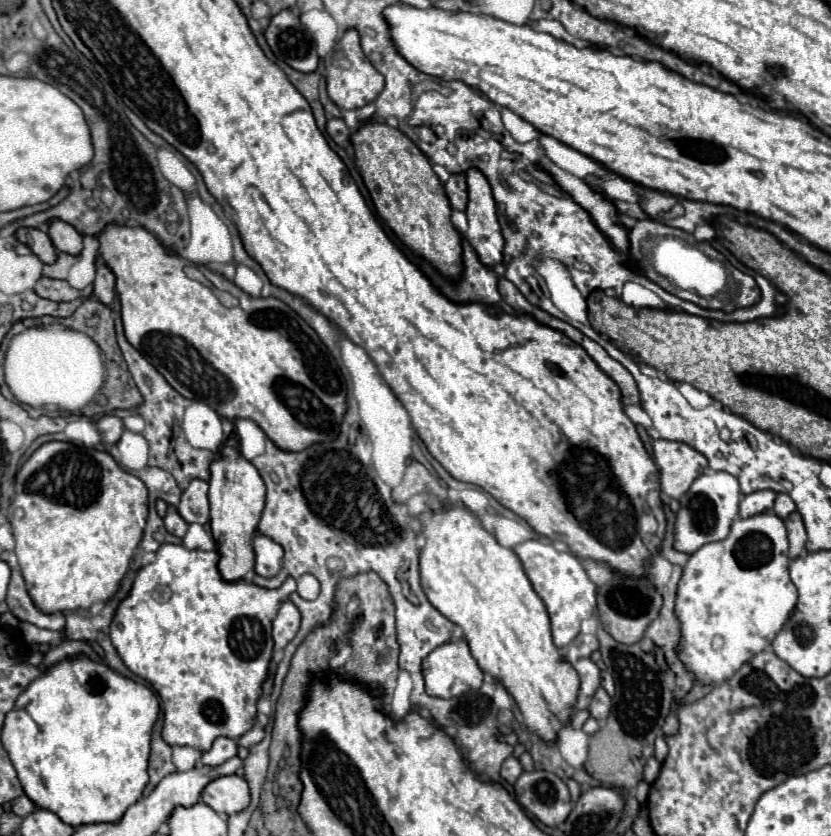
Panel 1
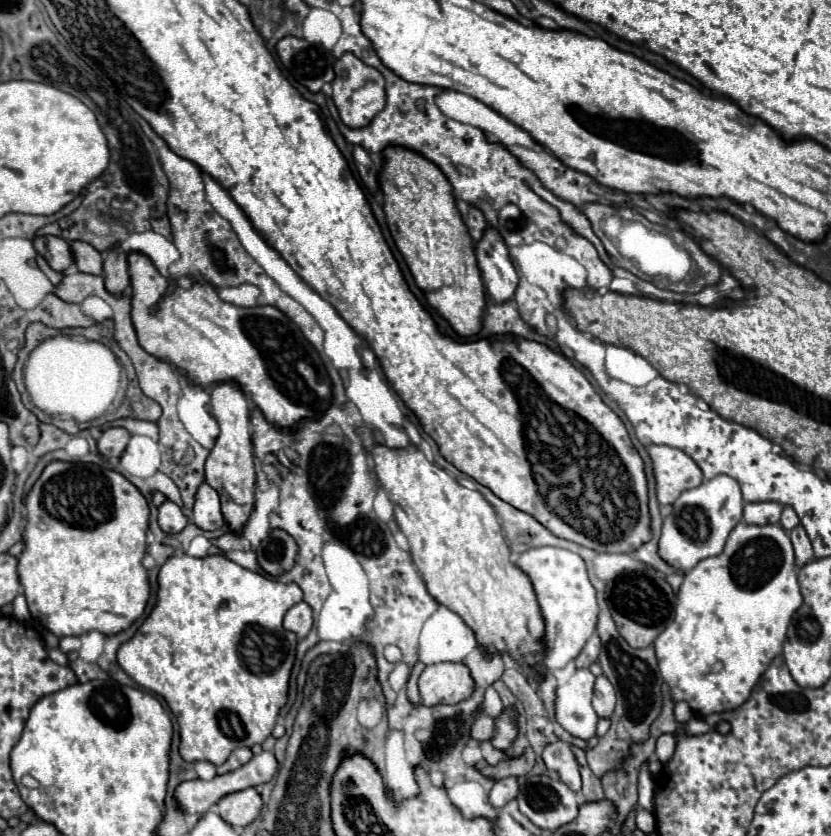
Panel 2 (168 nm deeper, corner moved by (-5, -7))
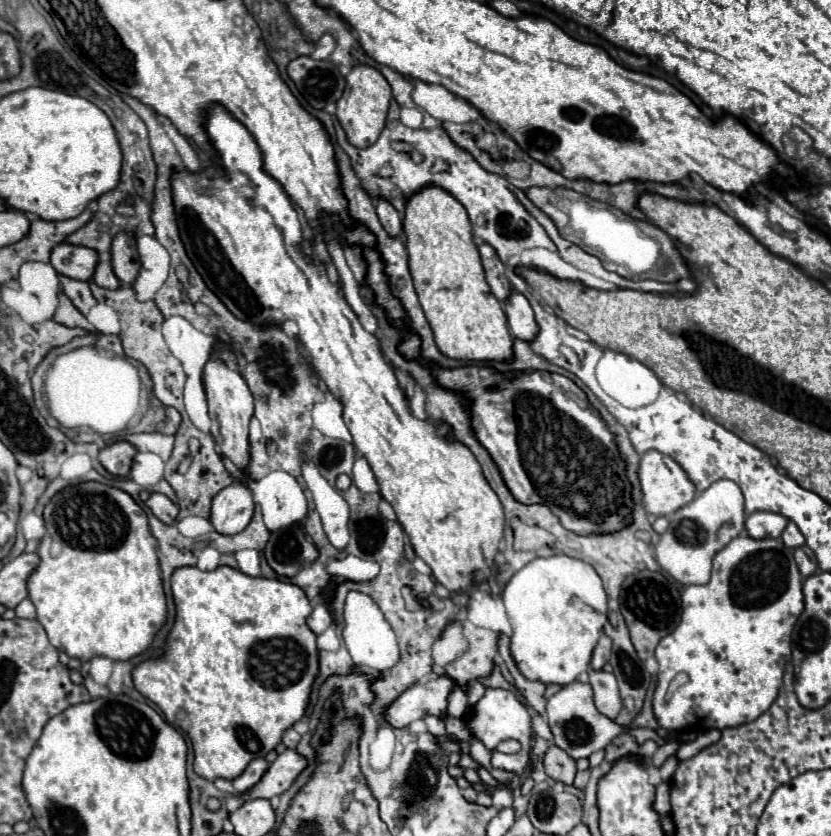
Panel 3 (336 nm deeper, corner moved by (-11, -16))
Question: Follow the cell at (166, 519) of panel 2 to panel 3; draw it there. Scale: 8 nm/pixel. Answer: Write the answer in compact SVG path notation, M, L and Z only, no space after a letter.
M151 494L151 498L149 498L145 504L153 510L153 514L155 514L163 524L167 524L167 526L175 524L175 520L177 520L177 516L179 516L179 508L177 508L177 504L173 504L167 496Z

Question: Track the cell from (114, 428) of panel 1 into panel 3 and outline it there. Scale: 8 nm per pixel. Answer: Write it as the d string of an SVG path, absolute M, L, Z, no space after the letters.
M119 440L119 442L113 442L113 444L105 446L99 452L99 460L111 474L127 476L135 454L137 454L137 450L135 450L135 446L131 442Z

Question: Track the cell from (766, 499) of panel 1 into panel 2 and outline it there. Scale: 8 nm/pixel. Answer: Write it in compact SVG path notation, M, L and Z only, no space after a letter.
M747 503L743 509L743 519L751 525L779 523L783 505L781 503Z

